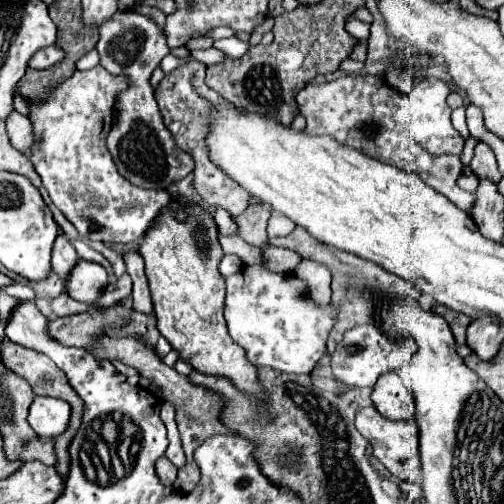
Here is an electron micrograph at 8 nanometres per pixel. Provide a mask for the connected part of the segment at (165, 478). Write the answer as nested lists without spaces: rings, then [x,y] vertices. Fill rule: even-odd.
[[[162,456],[162,458],[156,462],[156,474],[158,474],[158,478],[160,478],[162,484],[172,486],[174,480],[176,480],[176,472],[178,472],[178,468],[176,468],[166,456]]]

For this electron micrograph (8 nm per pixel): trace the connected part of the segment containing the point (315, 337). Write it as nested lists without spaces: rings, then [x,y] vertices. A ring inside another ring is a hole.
[[[244,264],[236,274],[224,276],[224,282],[228,332],[246,350],[248,360],[280,372],[310,374],[324,356],[328,334],[336,324],[334,306],[316,306],[308,284],[294,272],[278,274],[262,264]]]

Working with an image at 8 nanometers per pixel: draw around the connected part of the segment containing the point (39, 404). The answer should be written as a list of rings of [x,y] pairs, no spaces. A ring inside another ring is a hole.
[[[34,396],[28,412],[28,424],[40,438],[60,436],[60,432],[68,428],[68,420],[70,420],[68,402],[50,396]]]

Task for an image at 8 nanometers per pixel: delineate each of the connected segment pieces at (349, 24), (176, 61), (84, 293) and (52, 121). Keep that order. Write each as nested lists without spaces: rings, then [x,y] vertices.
[[[350,14],[348,20],[346,20],[346,30],[348,30],[354,38],[362,38],[362,40],[366,40],[366,38],[368,38],[368,30],[370,30],[370,26],[364,24],[364,22],[360,22],[360,20],[356,20],[354,14]]]
[[[168,54],[162,62],[160,62],[160,66],[162,66],[162,70],[166,72],[166,74],[170,74],[172,70],[176,70],[178,66],[182,66],[182,64],[186,64],[186,62],[190,62],[192,58],[188,56],[188,58],[178,58],[178,56],[174,56],[174,54]]]
[[[78,260],[76,268],[68,274],[66,280],[66,292],[70,298],[84,302],[84,304],[94,304],[98,296],[104,292],[104,286],[108,284],[108,274],[106,268],[90,262],[90,260]]]
[[[96,66],[92,70],[80,72],[76,70],[72,78],[62,82],[46,102],[32,104],[30,106],[30,120],[34,126],[34,148],[32,148],[32,164],[34,170],[40,174],[44,188],[50,194],[50,200],[54,206],[74,224],[80,236],[88,240],[98,240],[98,242],[136,242],[140,240],[148,228],[156,222],[156,216],[166,208],[172,210],[176,220],[184,220],[188,214],[176,202],[170,198],[166,190],[144,190],[134,184],[130,184],[126,178],[122,178],[112,162],[112,156],[106,148],[106,136],[112,128],[110,122],[110,108],[114,106],[116,92],[120,88],[124,90],[128,86],[128,80],[124,76],[110,76],[102,66]]]

